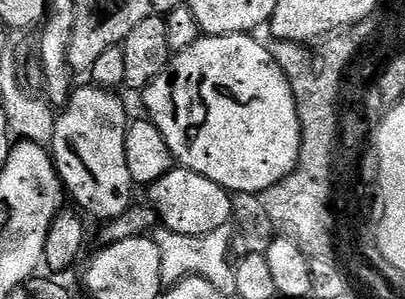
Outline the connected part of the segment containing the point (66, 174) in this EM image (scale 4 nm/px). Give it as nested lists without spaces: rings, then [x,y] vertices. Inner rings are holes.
[[[97,85],[77,86],[69,97],[63,111],[57,116],[54,135],[50,142],[50,152],[60,181],[63,182],[67,196],[88,214],[109,221],[131,208],[134,186],[130,179],[130,169],[126,166],[125,131],[130,124],[130,116],[115,92],[101,89]]]

